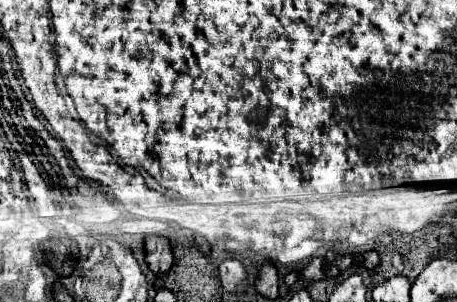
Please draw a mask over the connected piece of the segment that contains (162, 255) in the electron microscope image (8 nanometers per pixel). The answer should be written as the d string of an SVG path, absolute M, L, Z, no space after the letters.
M146 236L144 248L146 248L146 264L154 274L164 274L170 270L174 256L172 256L170 242L166 238Z

